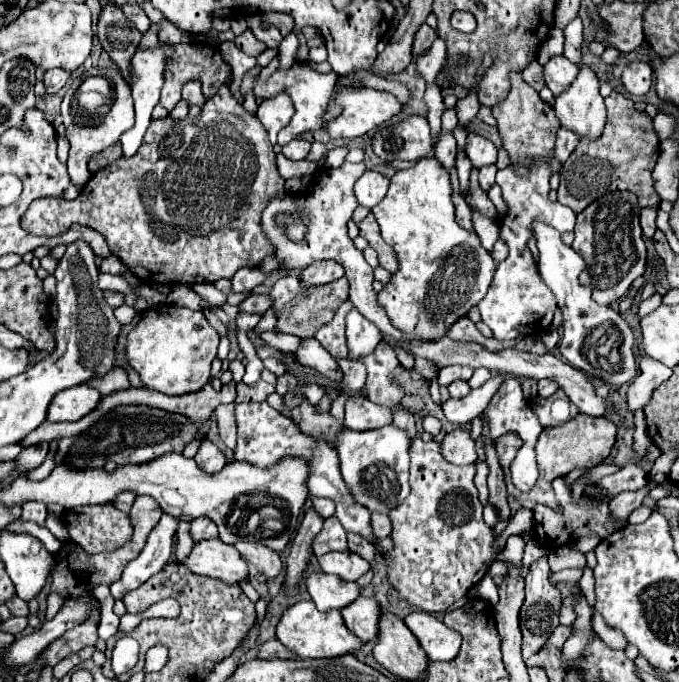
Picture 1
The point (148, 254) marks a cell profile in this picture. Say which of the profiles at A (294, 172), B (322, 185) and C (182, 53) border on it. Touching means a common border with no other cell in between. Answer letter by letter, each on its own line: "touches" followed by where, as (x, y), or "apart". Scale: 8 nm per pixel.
A: touches (278, 170)
B: touches (261, 222)
C: touches (217, 90)

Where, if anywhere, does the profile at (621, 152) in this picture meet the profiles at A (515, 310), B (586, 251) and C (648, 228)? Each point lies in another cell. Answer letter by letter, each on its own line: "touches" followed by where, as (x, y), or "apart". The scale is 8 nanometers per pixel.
A: touches (569, 208)
B: touches (610, 192)
C: touches (649, 206)

